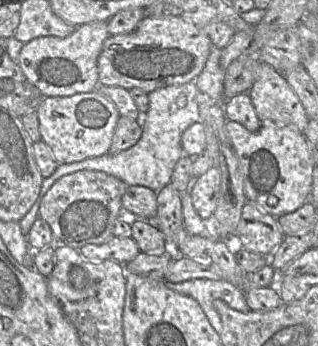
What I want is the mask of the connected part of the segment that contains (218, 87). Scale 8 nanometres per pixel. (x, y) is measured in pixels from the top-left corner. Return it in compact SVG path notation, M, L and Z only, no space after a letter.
M216 48L211 50L203 70L193 82L159 88L147 93L149 108L142 113L143 132L134 146L119 153L108 152L98 157L59 164L51 176L44 178L36 202L19 221L22 234L27 237L34 221L39 218L38 210L43 196L59 178L65 175L81 170L102 171L123 180L128 185L142 185L154 191L159 191L169 184L176 163L184 156L181 144L182 133L189 126L200 121L197 94L201 91L216 101L224 99L225 69L219 65L220 52L221 50Z

